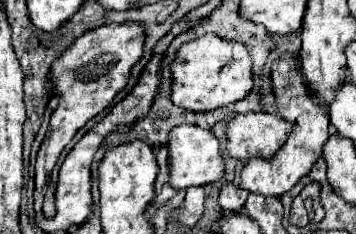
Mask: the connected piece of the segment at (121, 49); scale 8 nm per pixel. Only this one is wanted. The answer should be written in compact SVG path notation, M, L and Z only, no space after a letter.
M109 23L109 25L101 25L97 29L87 31L83 37L79 37L55 63L51 69L51 79L55 85L55 91L61 93L59 97L59 105L51 115L51 135L49 139L41 145L41 153L37 155L37 163L35 163L35 211L39 217L43 217L41 213L41 203L43 203L43 195L45 195L45 187L49 183L49 173L53 169L53 165L57 165L61 151L65 149L65 145L73 139L73 135L89 121L93 119L97 113L101 113L105 107L109 107L109 103L115 99L115 95L127 85L129 81L129 73L133 69L133 65L141 59L143 55L143 45L145 45L145 27L141 27L141 23Z

